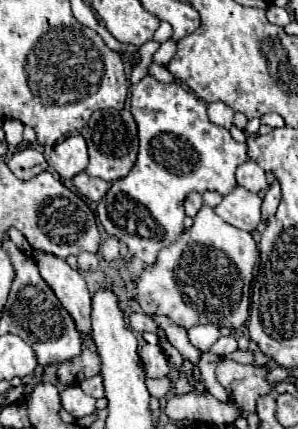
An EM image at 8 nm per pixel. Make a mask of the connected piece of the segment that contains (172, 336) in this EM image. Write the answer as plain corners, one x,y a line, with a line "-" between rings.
154,316
154,320
164,328
168,342
170,342
184,358
192,360
192,364
194,364
194,378
196,378
196,390
206,390
206,388
202,386
202,382
200,382
200,374
198,374
198,368
196,368
196,362
198,362
198,358
200,358
200,350
196,350
196,348
192,348
192,344
188,344
186,330
184,330
182,326
172,324
172,320
168,320
168,318
164,318
164,316

